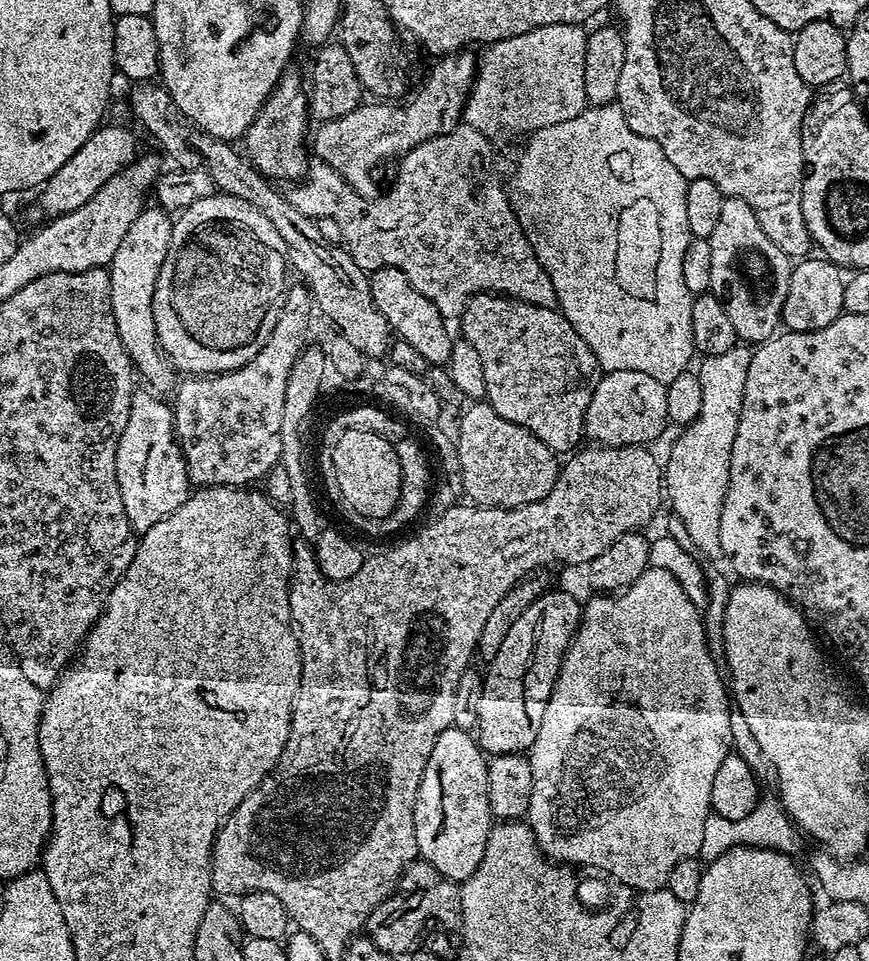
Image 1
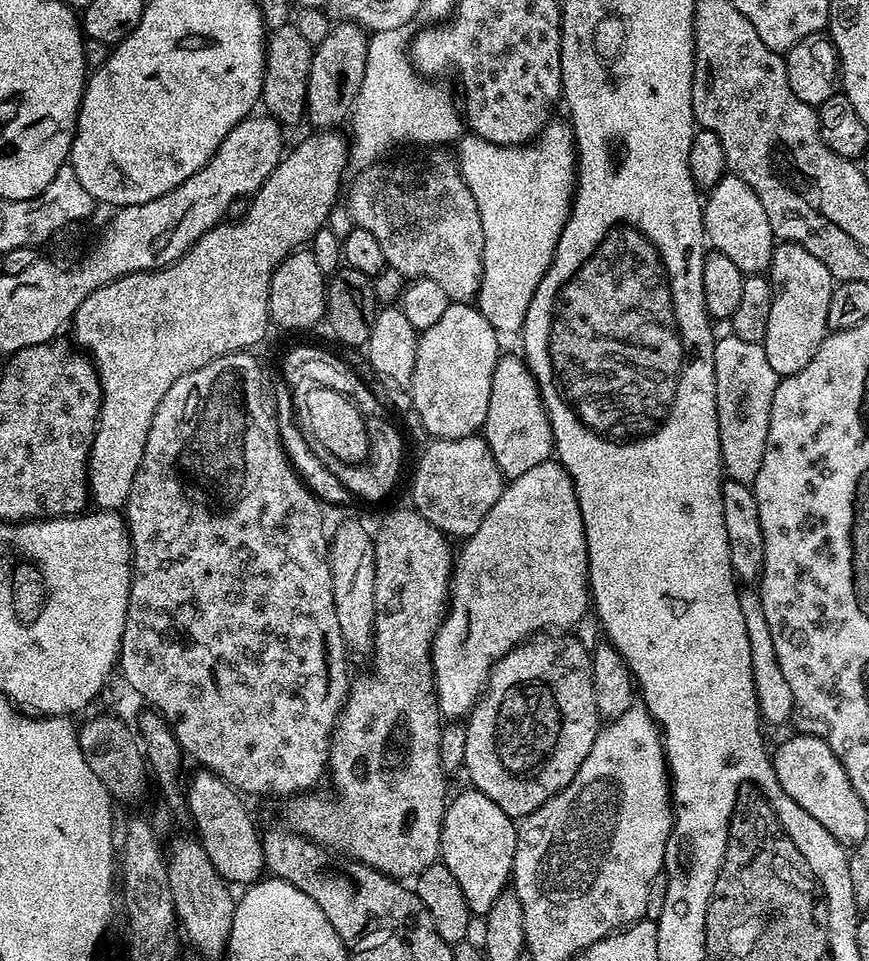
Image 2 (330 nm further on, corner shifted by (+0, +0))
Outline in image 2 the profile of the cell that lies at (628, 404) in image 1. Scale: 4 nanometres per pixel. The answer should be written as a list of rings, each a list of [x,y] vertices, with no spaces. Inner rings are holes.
[[[555,459],[543,460],[538,466],[526,470],[526,474],[511,477],[504,493],[490,506],[490,514],[482,518],[482,526],[474,530],[474,534],[463,541],[464,544],[454,556],[452,583],[448,606],[440,621],[440,629],[432,640],[432,680],[436,684],[436,705],[440,708],[441,717],[456,722],[467,717],[476,706],[488,682],[492,667],[497,664],[513,648],[523,644],[525,640],[547,633],[549,630],[572,630],[572,627],[590,612],[590,593],[588,591],[588,547],[586,546],[586,530],[582,526],[582,510],[578,506],[576,491],[572,485],[570,474]]]

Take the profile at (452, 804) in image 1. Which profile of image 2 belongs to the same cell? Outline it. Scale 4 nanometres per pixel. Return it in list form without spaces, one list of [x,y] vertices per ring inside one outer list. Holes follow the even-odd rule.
[[[460,790],[457,796],[449,799],[444,809],[444,821],[440,831],[440,860],[448,867],[450,874],[454,874],[462,895],[466,898],[466,906],[473,916],[485,917],[490,906],[498,902],[498,894],[502,894],[509,887],[514,866],[514,850],[516,849],[516,824],[513,817],[502,810],[502,806],[494,806],[486,794],[475,790]]]

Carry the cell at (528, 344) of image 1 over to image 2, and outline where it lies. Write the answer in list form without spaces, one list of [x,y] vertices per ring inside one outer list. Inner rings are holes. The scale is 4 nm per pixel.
[[[501,355],[494,366],[489,410],[482,435],[490,446],[490,454],[494,454],[494,462],[498,462],[498,470],[505,478],[526,474],[526,470],[553,455],[552,427],[548,412],[544,409],[544,399],[540,396],[540,386],[519,355]]]

